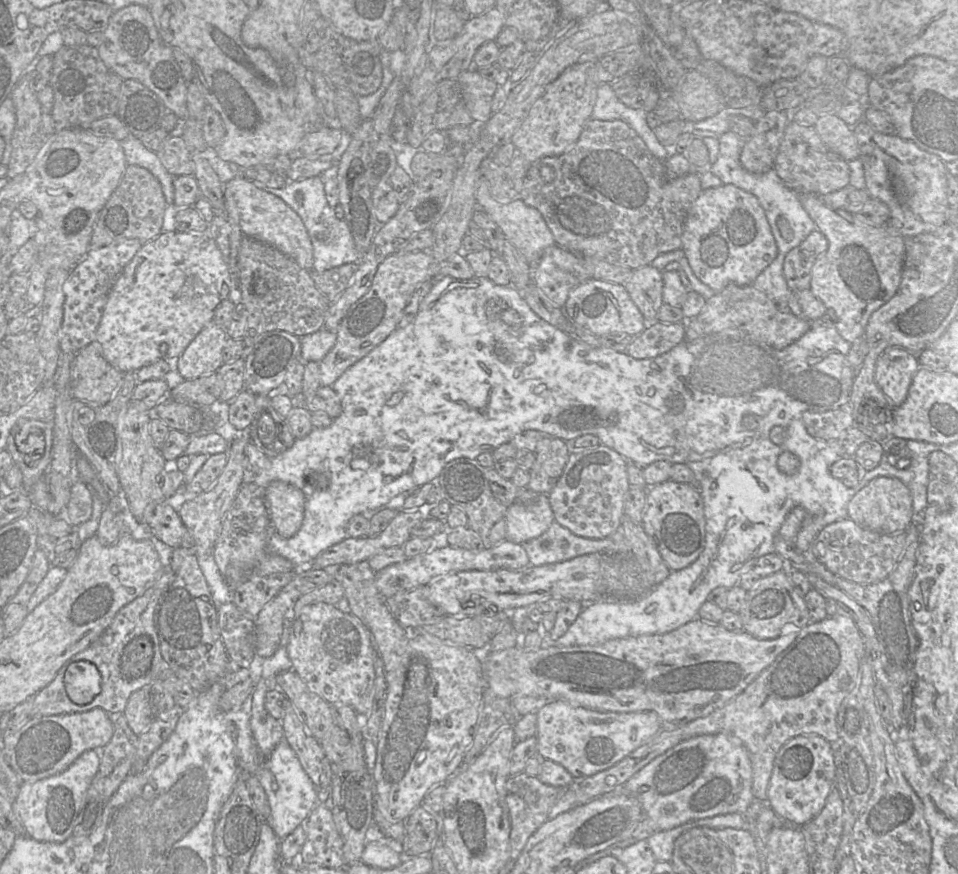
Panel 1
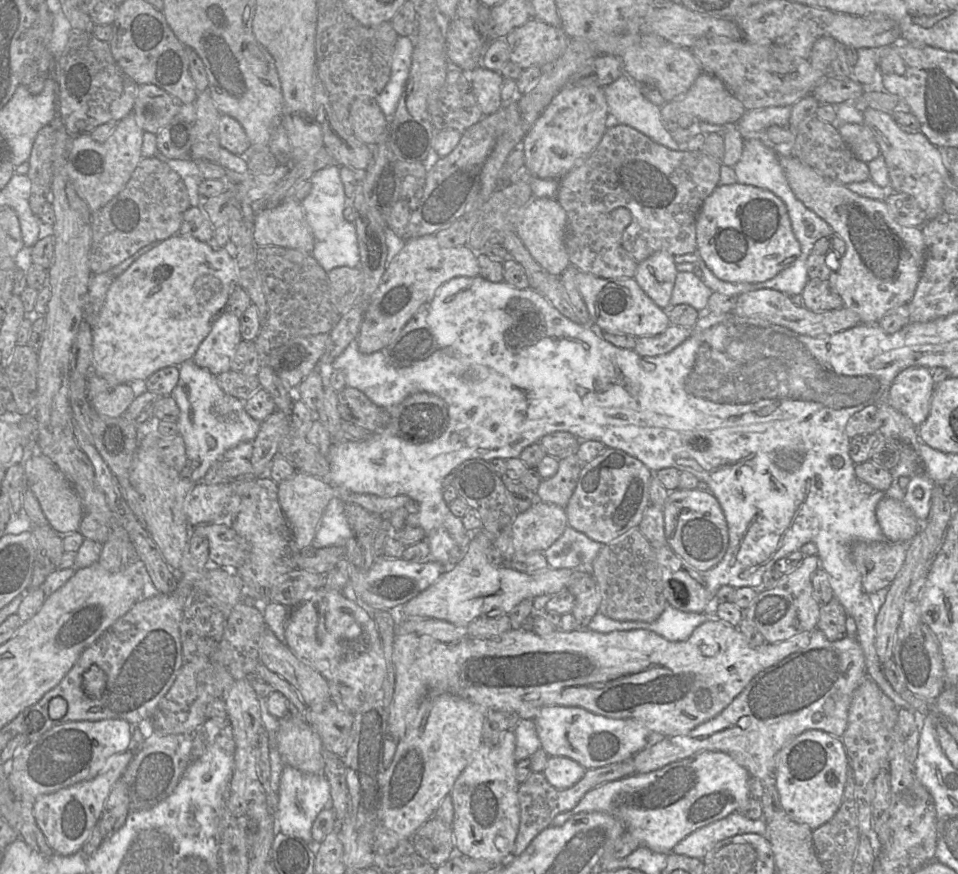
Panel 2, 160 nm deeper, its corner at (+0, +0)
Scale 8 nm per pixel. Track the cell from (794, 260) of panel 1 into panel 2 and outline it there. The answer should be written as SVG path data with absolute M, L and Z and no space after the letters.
M836 233L817 240L806 262L809 279L827 280L845 250L844 240Z

